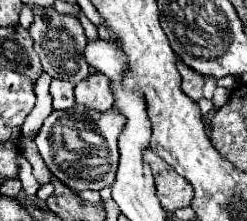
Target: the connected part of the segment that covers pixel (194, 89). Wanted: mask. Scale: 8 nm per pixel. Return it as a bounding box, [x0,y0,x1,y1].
[177,60,203,102]

